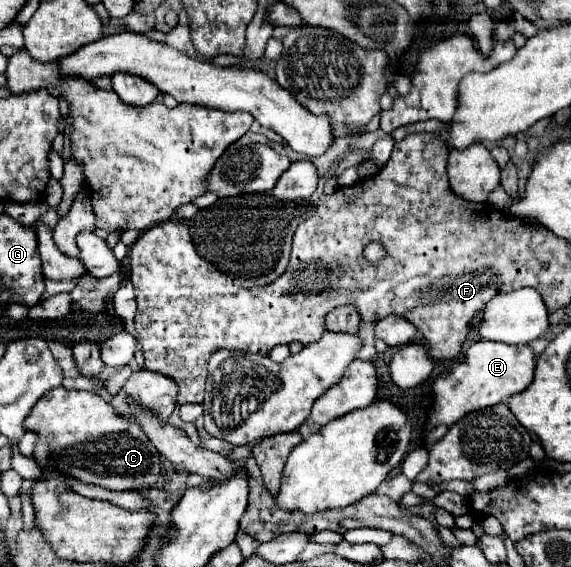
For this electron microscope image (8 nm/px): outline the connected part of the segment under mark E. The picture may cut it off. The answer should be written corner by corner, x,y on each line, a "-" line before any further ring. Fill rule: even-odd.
478,340
474,342
462,356
462,360
456,360
446,372
442,372
434,384
434,414
432,414
432,426
452,426
458,422
458,418
466,416
468,412
490,408
494,404
500,404
502,400
522,392
530,386
534,376
534,354
528,346
510,346
510,344
498,344
490,340

